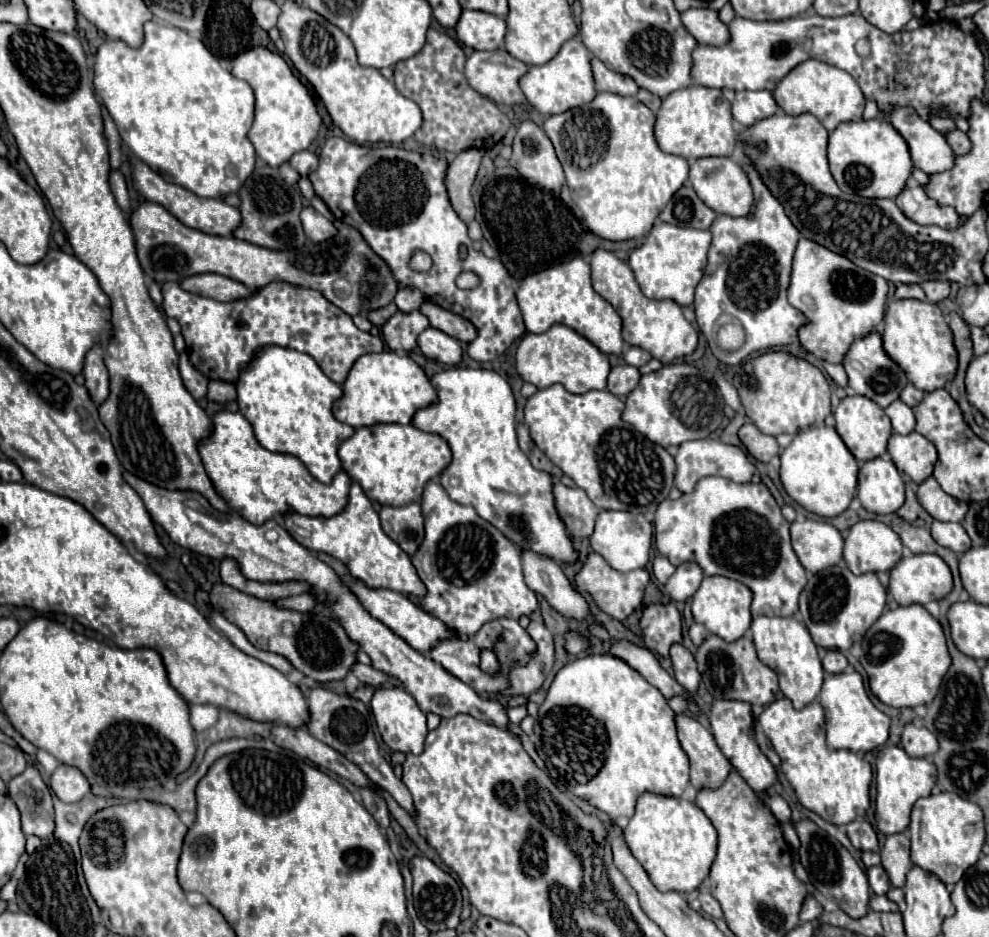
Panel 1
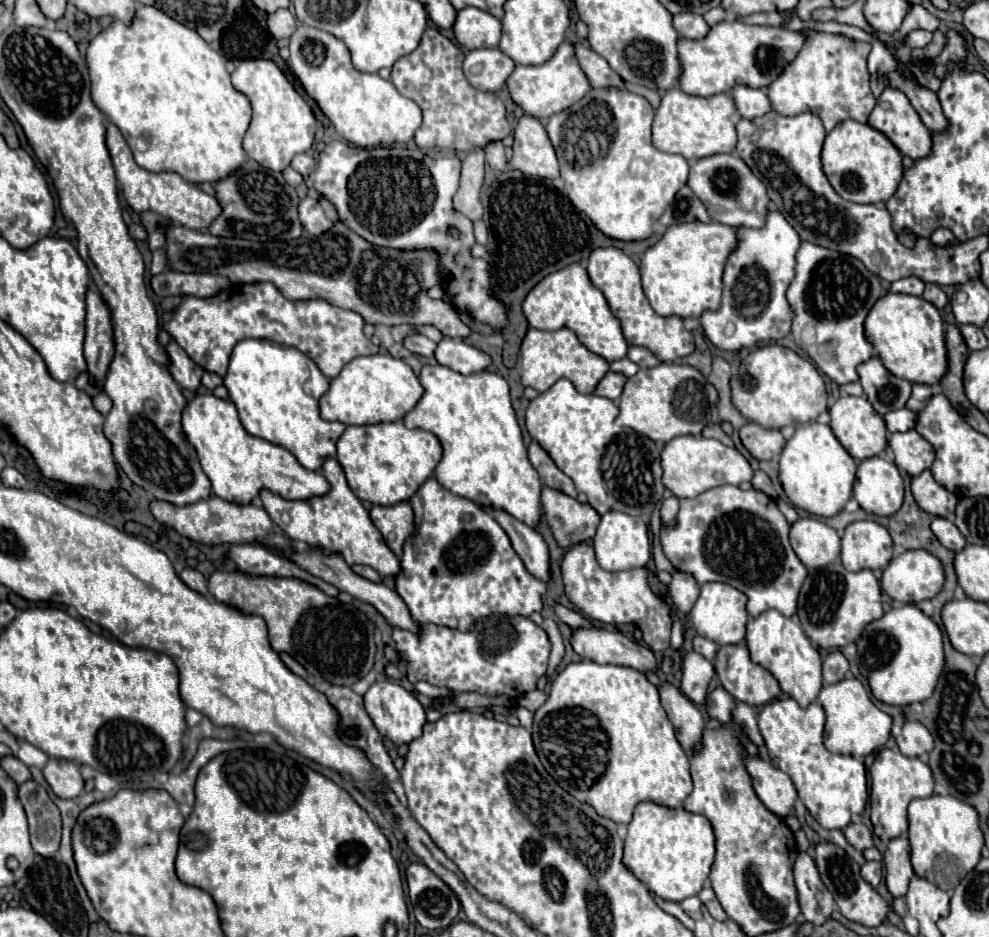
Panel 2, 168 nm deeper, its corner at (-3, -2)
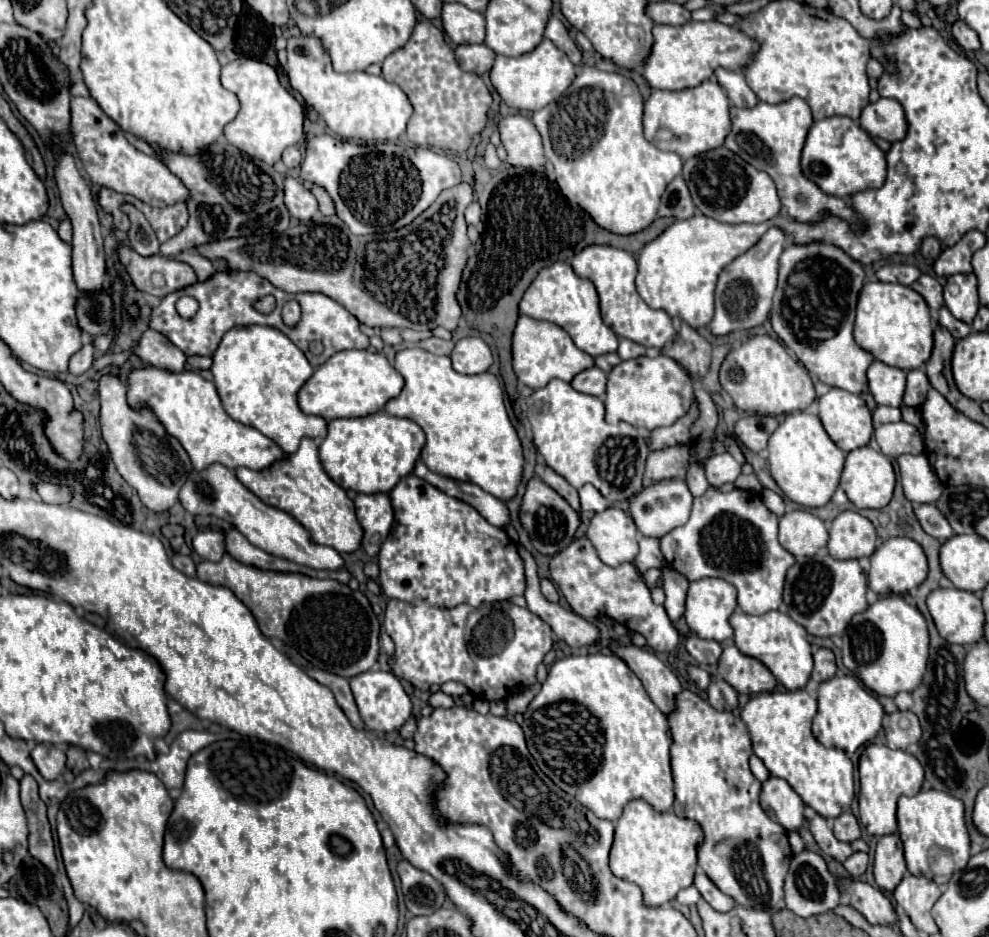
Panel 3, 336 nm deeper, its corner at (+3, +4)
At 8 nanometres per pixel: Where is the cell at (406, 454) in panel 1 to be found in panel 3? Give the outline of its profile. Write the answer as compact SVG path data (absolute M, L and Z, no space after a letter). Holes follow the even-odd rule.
M380 411L358 419L332 419L318 453L324 471L342 489L356 493L390 493L390 487L394 487L402 475L412 473L424 441L424 431L414 421Z

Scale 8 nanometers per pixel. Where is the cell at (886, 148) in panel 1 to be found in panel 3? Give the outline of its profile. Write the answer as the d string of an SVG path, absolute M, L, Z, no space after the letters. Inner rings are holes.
M828 117L814 121L806 135L800 157L804 177L814 181L826 195L848 197L866 187L880 187L886 179L886 157L868 137L868 133L846 117Z

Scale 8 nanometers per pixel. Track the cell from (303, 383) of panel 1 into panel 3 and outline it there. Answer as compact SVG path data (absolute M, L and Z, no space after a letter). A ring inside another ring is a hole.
M268 325L232 327L224 333L212 355L210 373L226 413L270 437L284 453L290 455L298 451L302 437L312 437L316 441L326 437L326 421L302 413L296 399L298 389L310 379L314 369L304 353L280 329Z

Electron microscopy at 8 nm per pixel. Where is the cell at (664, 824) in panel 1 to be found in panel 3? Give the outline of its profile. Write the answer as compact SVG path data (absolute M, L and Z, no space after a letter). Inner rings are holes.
M636 799L636 801L630 801L624 807L622 817L616 823L614 843L612 843L612 849L610 849L608 863L610 863L610 869L616 877L620 877L624 881L630 881L630 883L640 887L644 905L658 907L662 903L672 901L680 889L692 885L694 871L696 871L696 847L698 847L698 843L702 843L702 829L698 827L698 823L694 823L690 819L676 817L674 811L658 813L646 801Z

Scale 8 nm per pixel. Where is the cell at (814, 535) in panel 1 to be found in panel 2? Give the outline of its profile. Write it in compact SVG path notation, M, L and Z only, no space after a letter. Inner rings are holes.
M804 517L798 519L790 529L790 543L798 559L808 569L830 565L840 557L840 537L826 523Z

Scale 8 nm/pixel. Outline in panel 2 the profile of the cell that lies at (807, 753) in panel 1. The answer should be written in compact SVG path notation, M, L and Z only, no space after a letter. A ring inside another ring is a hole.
M788 697L768 703L758 715L758 727L770 759L778 769L790 775L798 797L810 815L826 829L844 829L852 821L852 815L860 815L866 807L866 767L852 755L834 755L824 747L824 719L822 705L810 703L802 709Z

